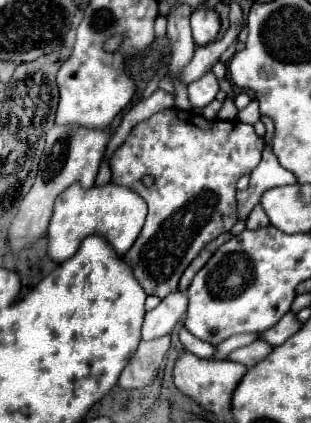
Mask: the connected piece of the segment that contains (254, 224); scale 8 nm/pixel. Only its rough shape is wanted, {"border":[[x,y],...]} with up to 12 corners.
{"border":[[256,204],[246,220],[246,228],[268,226],[270,220]]}

